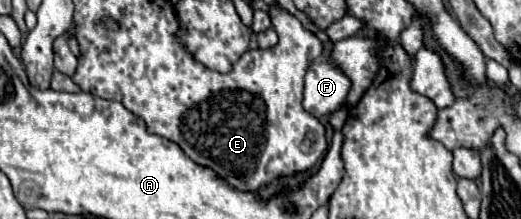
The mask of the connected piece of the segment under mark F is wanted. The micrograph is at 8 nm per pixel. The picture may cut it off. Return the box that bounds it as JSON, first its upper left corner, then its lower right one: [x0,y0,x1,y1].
[303,61,351,117]

